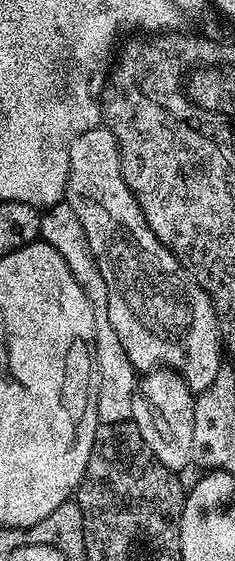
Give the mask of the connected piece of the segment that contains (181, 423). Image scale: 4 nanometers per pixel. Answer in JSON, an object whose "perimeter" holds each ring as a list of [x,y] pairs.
{"perimeter":[[[168,372],[165,378],[148,378],[139,383],[142,400],[137,400],[132,409],[131,421],[136,423],[142,440],[154,452],[154,456],[168,470],[180,472],[184,465],[193,461],[191,441],[194,433],[196,398],[193,390],[180,374]]]}

